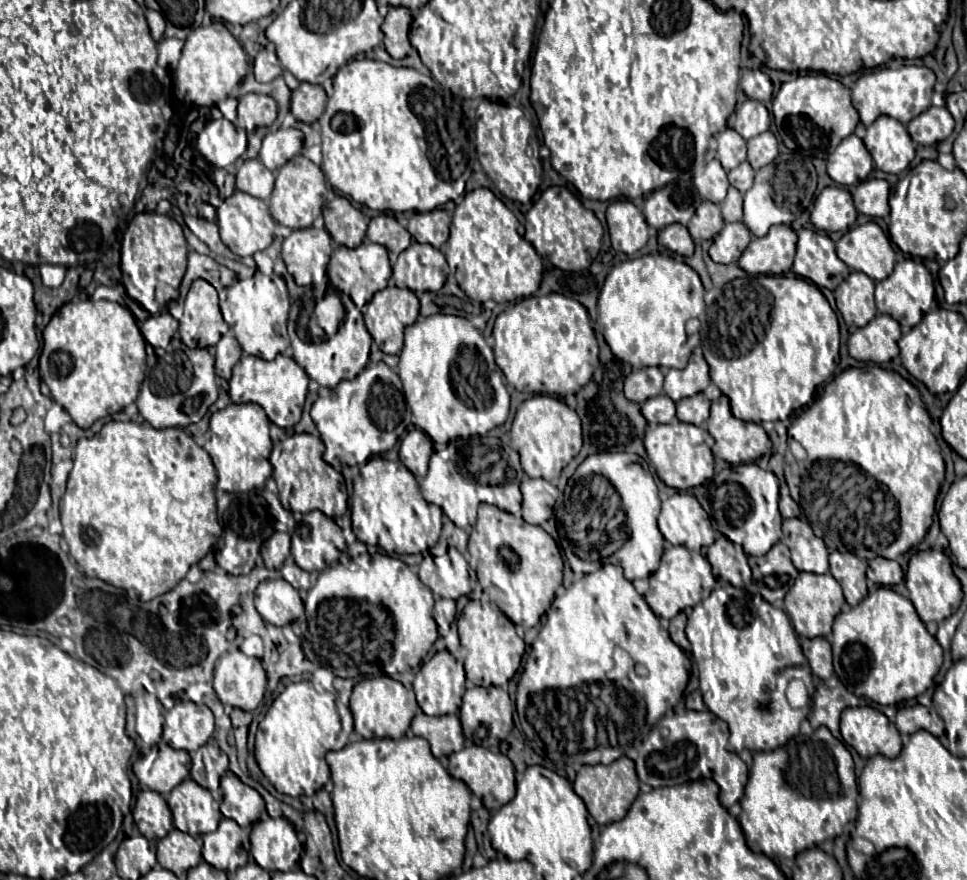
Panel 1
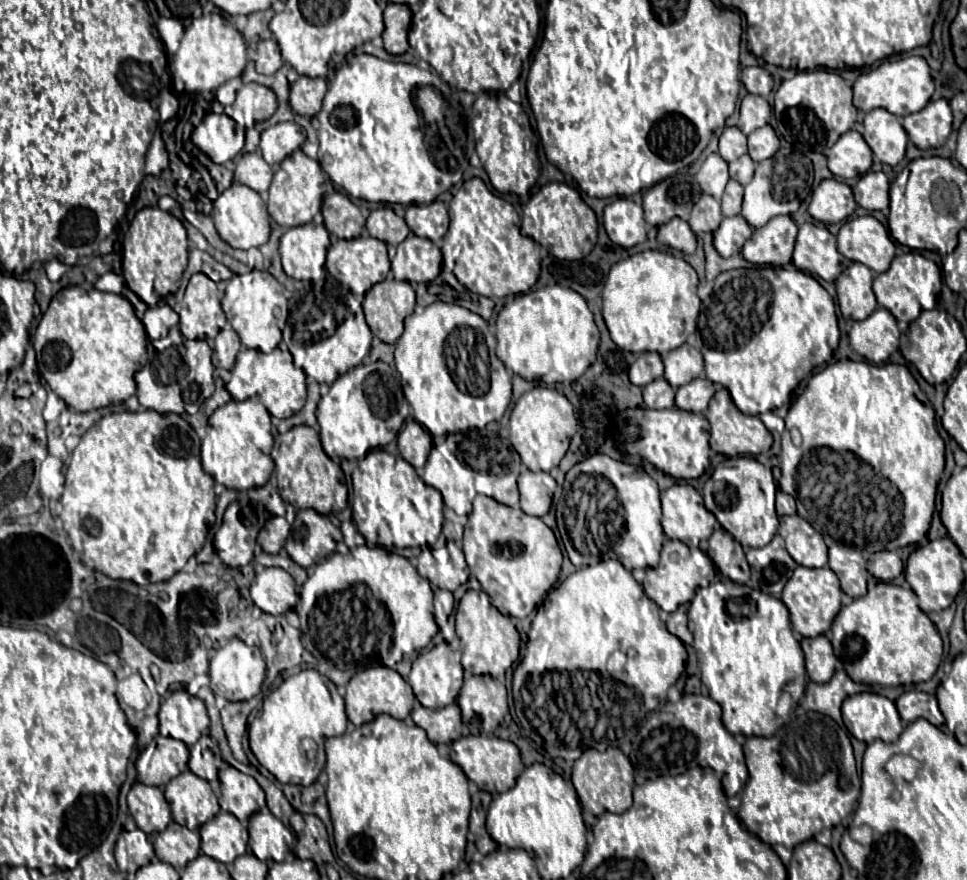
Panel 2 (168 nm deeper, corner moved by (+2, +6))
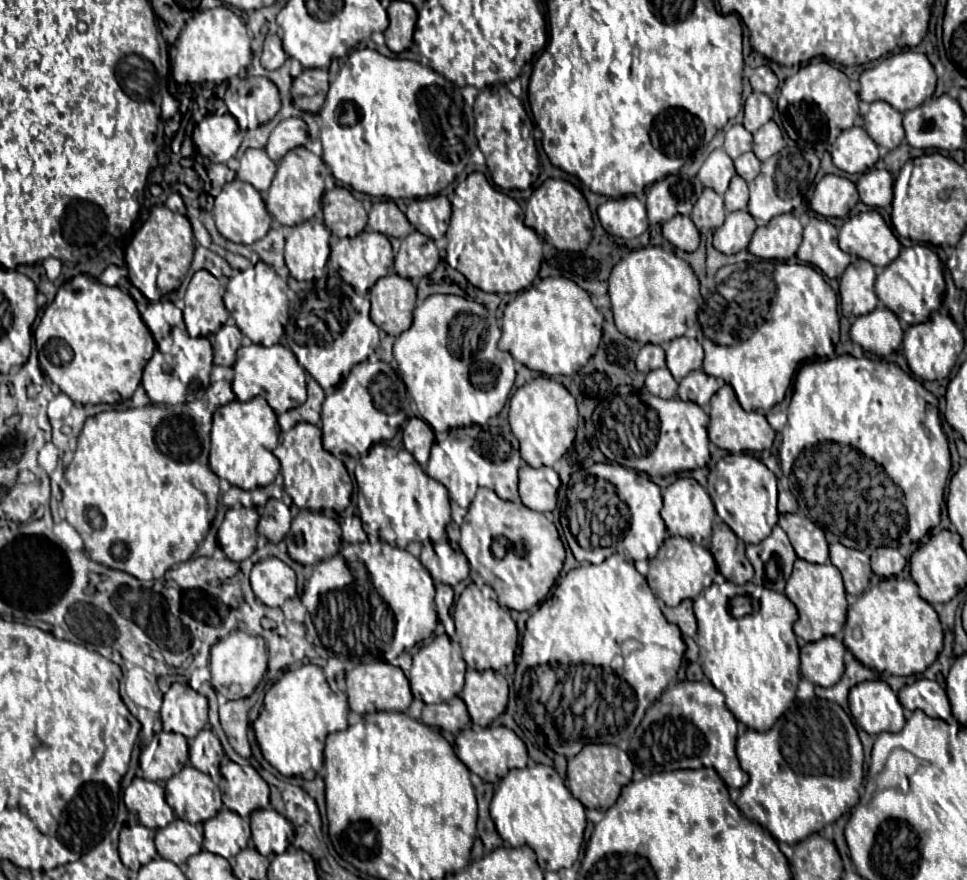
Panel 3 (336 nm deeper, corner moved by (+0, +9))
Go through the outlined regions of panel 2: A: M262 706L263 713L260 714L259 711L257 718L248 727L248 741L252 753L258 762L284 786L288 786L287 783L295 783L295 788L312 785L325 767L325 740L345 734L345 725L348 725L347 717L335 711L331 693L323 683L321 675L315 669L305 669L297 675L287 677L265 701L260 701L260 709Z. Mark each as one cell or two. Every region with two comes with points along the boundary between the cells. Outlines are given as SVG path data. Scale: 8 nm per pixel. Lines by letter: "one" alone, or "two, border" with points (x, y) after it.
A: one

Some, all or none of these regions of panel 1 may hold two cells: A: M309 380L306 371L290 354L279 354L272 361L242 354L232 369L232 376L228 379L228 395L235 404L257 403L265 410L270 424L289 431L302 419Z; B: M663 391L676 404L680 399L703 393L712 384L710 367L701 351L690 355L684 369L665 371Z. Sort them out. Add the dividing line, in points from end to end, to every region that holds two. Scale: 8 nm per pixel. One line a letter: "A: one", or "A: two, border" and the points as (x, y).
A: one
B: one

